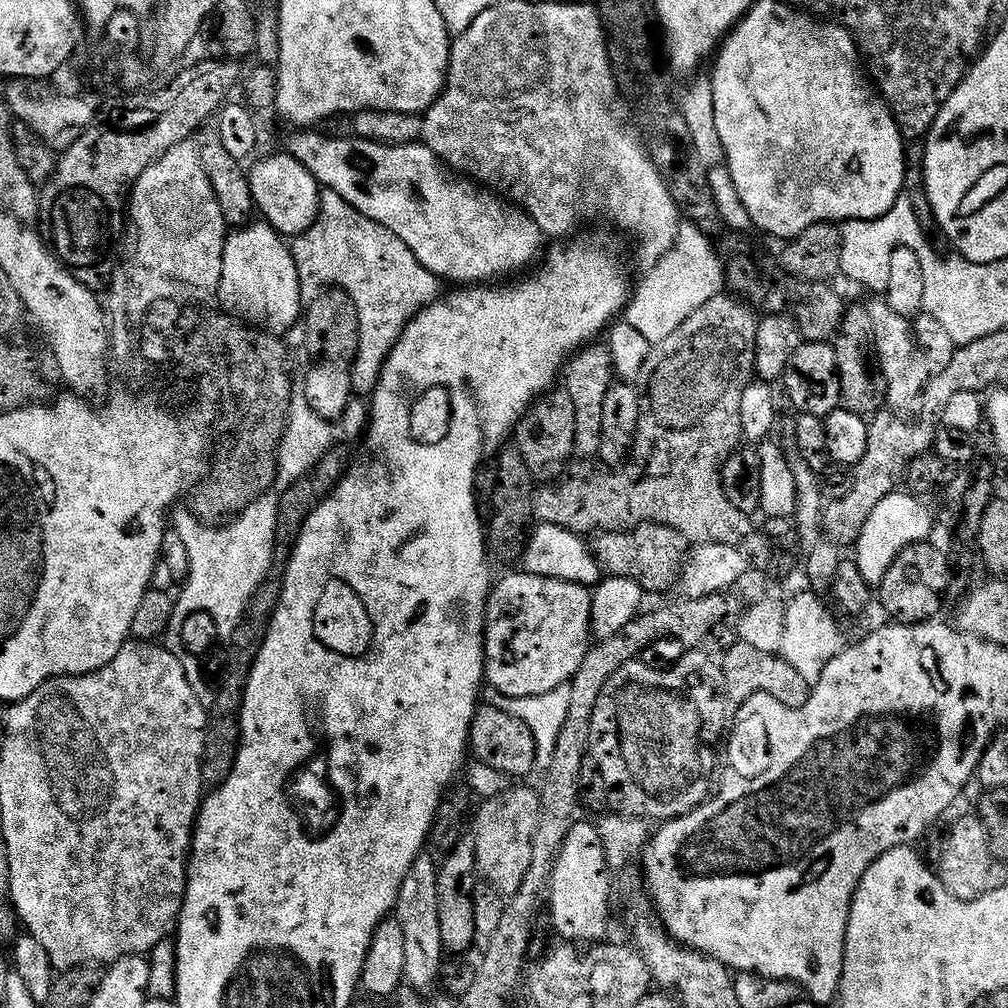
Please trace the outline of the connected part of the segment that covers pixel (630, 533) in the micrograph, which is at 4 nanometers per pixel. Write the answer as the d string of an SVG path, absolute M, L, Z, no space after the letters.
M635 526L619 531L601 531L593 537L594 544L592 542L590 548L607 575L635 580L647 593L662 592L677 583L690 550L690 542L685 535L666 528L652 528L652 538L647 538L647 532L641 528Z

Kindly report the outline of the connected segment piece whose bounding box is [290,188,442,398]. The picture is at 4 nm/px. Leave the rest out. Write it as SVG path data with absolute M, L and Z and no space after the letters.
M329 188L320 193L320 217L290 244L303 289L321 281L339 281L352 294L358 310L360 341L356 359L351 361L352 391L368 398L376 391L384 363L402 338L412 319L441 295L441 281L386 226L366 218L342 194Z

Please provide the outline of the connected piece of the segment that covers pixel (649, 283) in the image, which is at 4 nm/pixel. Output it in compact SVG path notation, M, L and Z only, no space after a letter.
M683 221L674 246L644 274L637 290L635 287L625 307L624 320L652 346L665 341L688 312L705 305L723 289L723 259L716 254L707 236L698 224Z

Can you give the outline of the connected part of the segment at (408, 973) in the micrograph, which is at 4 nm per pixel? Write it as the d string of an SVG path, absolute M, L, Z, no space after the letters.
M421 854L402 882L394 909L394 919L400 923L404 935L404 976L409 985L419 990L426 990L435 982L440 963L446 957L438 922L438 882L437 861L432 861L428 854Z

